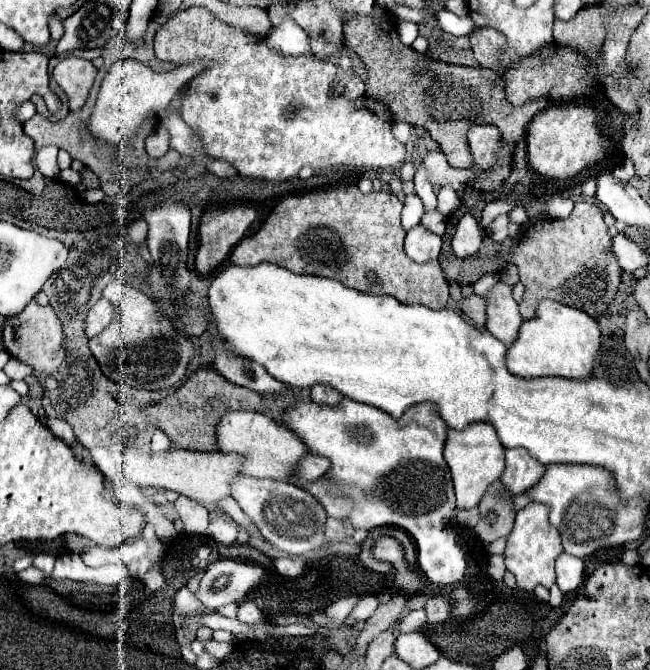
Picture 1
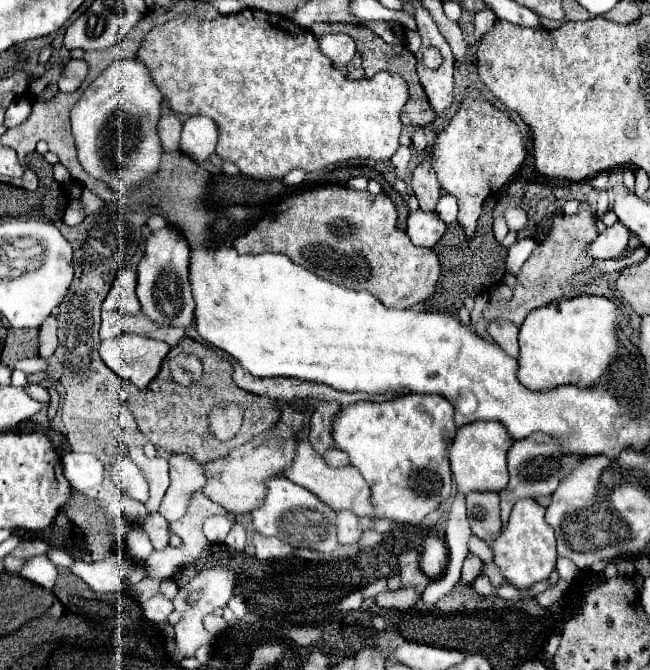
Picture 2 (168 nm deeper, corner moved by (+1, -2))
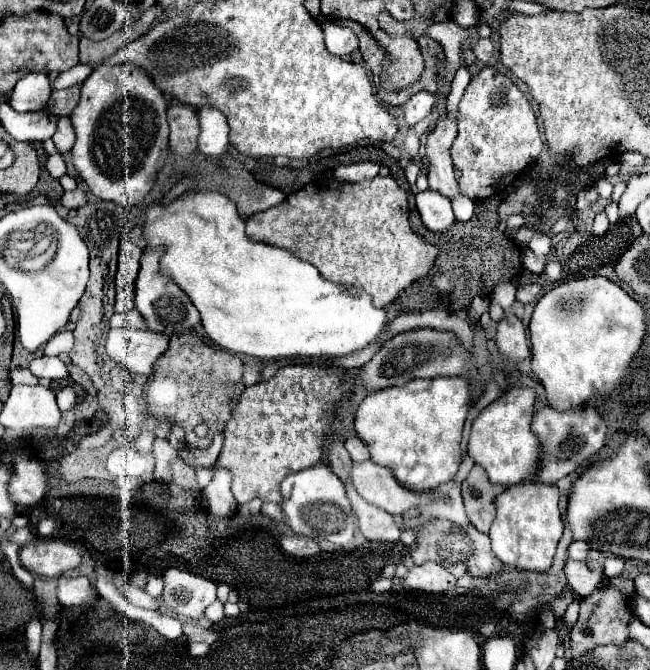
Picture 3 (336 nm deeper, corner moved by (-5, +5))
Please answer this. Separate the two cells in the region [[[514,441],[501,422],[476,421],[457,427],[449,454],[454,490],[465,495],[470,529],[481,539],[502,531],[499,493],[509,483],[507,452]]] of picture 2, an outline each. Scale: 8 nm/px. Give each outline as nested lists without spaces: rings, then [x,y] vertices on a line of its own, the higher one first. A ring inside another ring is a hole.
[[[476,421],[457,427],[449,454],[454,490],[462,495],[474,491],[500,493],[509,483],[507,452],[514,441],[501,422]]]
[[[470,492],[465,495],[467,518],[473,535],[487,539],[502,531],[501,502],[496,492]]]

